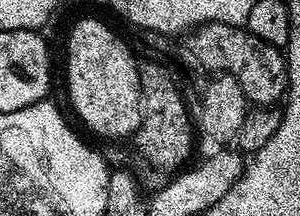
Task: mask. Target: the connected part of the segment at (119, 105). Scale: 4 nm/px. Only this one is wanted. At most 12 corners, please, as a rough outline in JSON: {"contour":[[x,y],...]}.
{"contour":[[102,19],[66,39],[66,91],[106,141],[142,120],[139,60]]}

